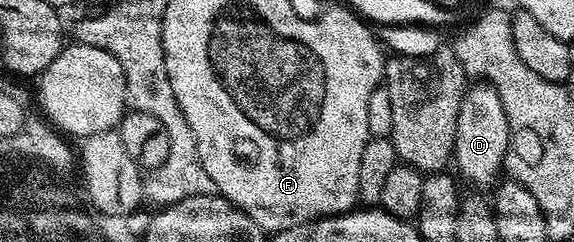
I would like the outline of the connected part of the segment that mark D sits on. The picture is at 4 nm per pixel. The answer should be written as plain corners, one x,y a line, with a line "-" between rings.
474,85
466,92
460,105
458,124
456,125
456,141
454,142
453,166
458,166
457,174
471,183
471,188
493,188
496,180
503,174
504,164
510,149
510,126
504,113
504,105
489,85

